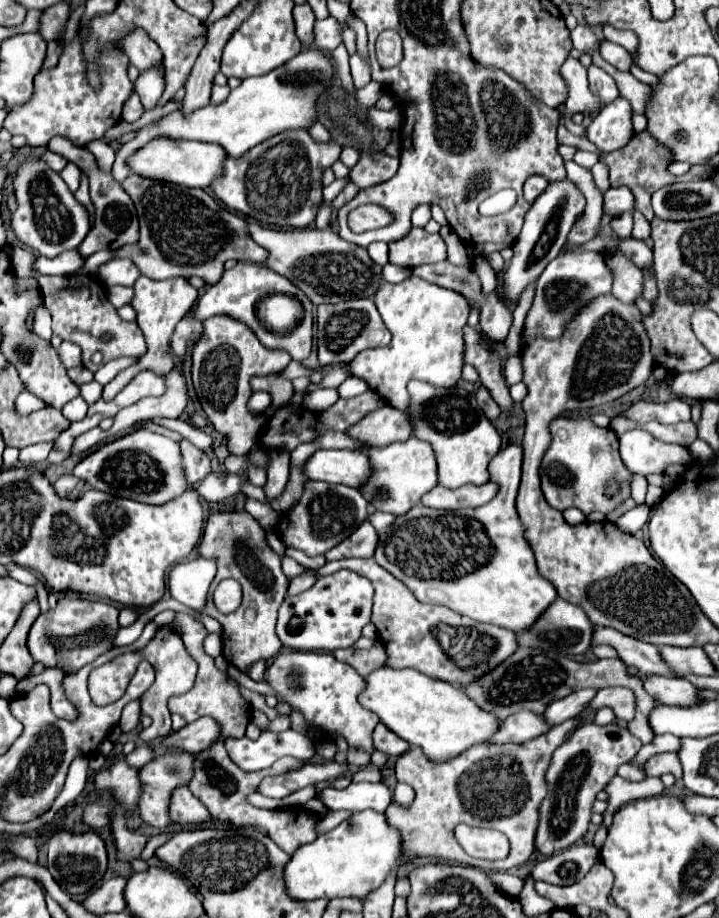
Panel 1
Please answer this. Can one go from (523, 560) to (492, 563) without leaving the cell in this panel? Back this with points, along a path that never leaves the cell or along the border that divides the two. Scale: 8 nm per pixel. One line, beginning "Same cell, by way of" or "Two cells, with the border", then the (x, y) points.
Same cell, by way of (510, 558)

